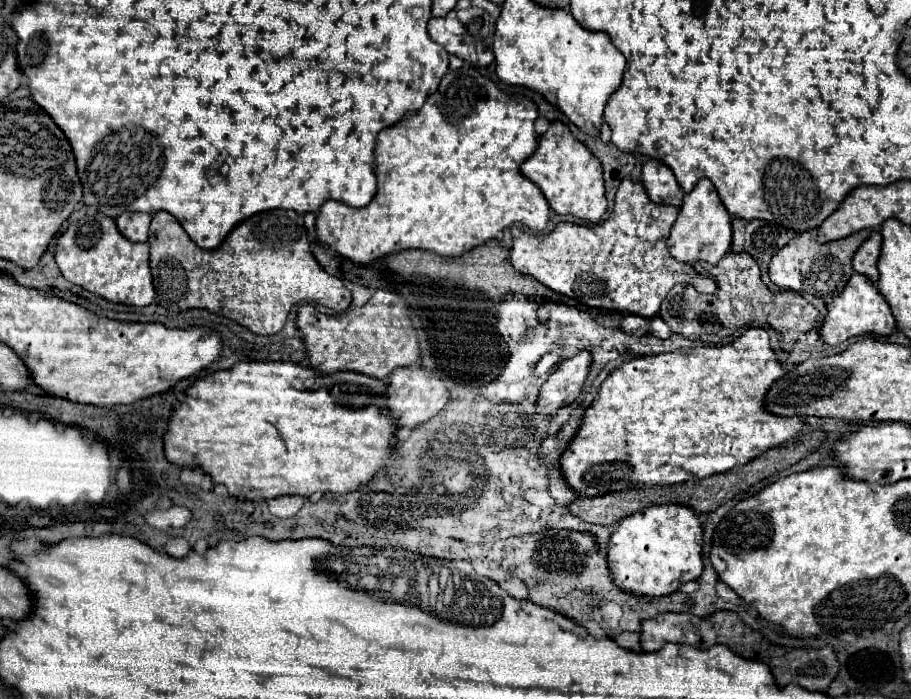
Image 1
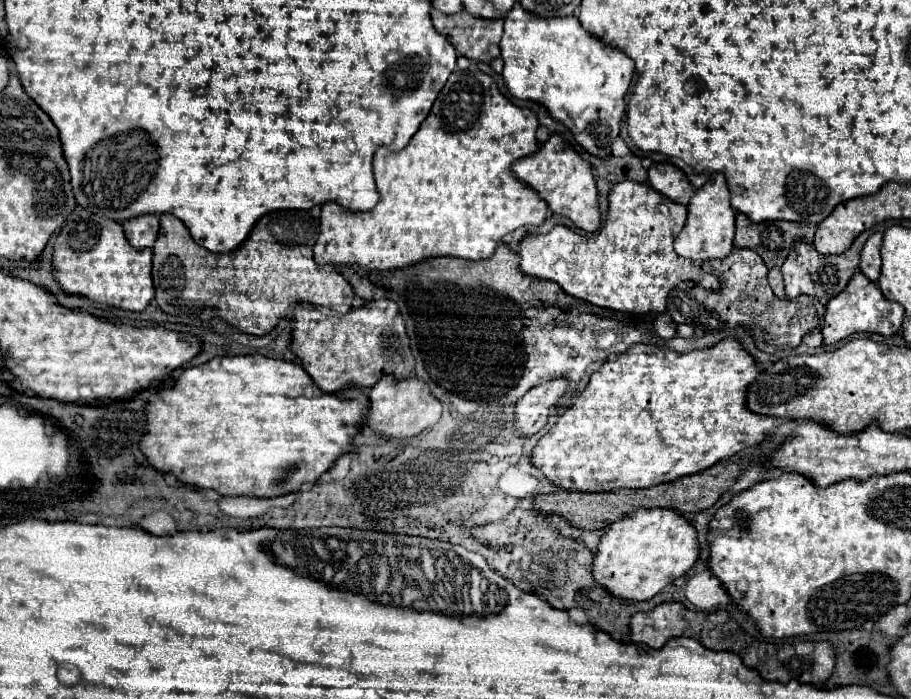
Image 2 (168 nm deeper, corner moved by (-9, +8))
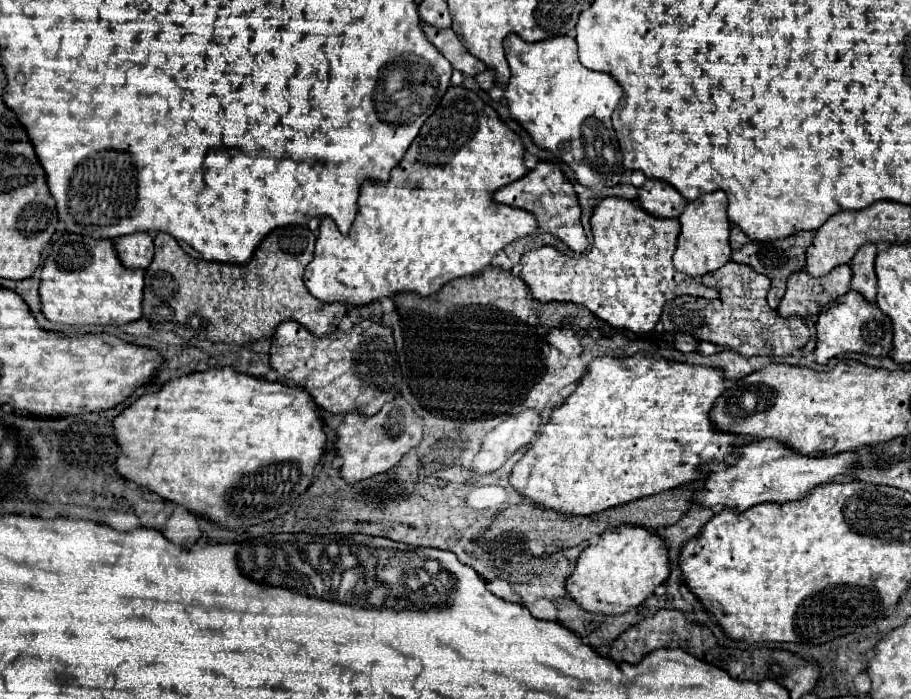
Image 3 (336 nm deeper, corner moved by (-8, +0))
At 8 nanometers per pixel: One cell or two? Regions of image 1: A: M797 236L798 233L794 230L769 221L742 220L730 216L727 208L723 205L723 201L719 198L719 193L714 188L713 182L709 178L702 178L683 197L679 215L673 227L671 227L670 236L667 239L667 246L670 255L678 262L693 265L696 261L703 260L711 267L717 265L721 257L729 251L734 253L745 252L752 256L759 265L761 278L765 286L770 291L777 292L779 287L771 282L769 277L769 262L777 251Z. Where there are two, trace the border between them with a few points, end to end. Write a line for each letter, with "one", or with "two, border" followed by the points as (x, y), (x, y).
A: two, border (732, 217), (732, 234), (730, 250)

